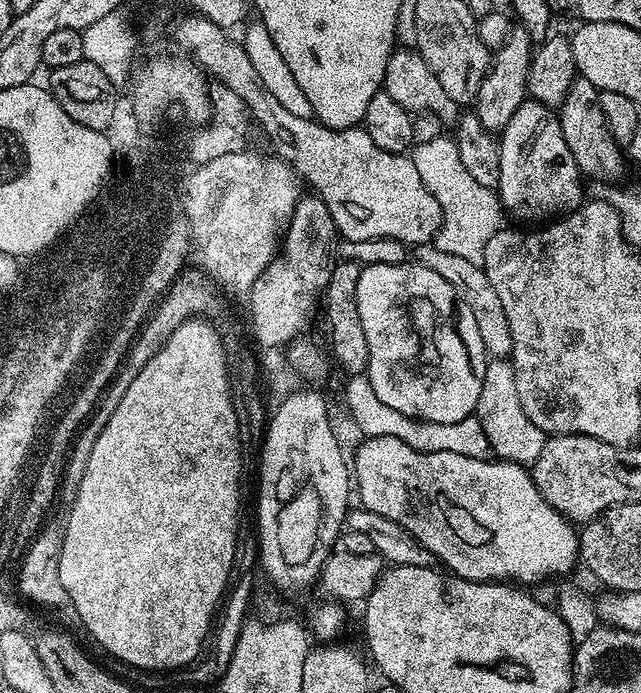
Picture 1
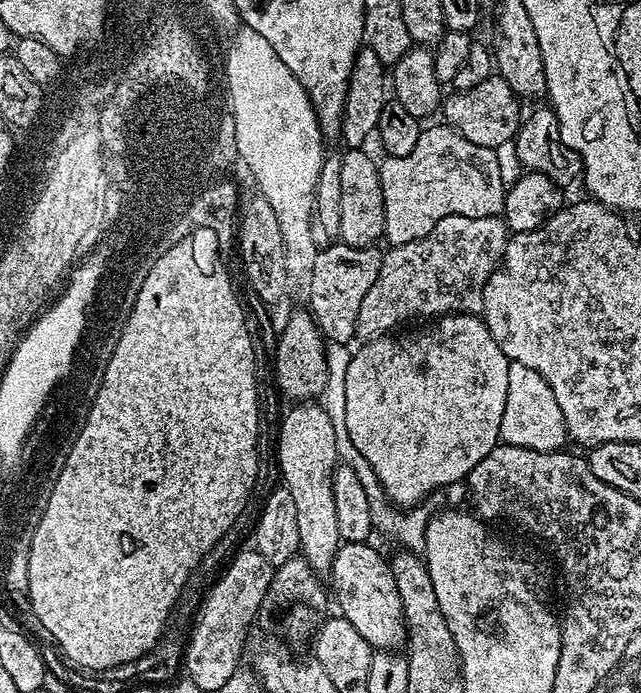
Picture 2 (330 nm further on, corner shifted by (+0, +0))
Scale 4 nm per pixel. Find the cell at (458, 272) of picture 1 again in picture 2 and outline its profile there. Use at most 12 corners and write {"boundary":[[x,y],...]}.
{"boundary":[[509,363],[500,440],[559,452],[568,427],[554,390]]}

